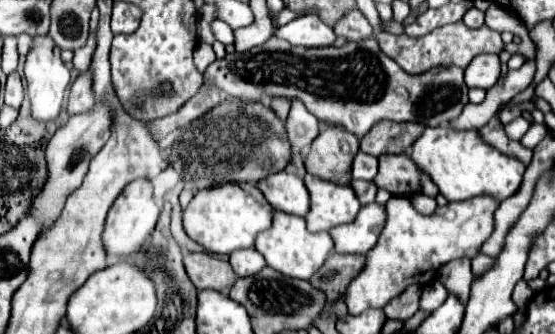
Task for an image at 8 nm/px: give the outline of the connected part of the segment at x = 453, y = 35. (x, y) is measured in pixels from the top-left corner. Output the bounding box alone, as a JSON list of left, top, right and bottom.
[377,21,505,75]

